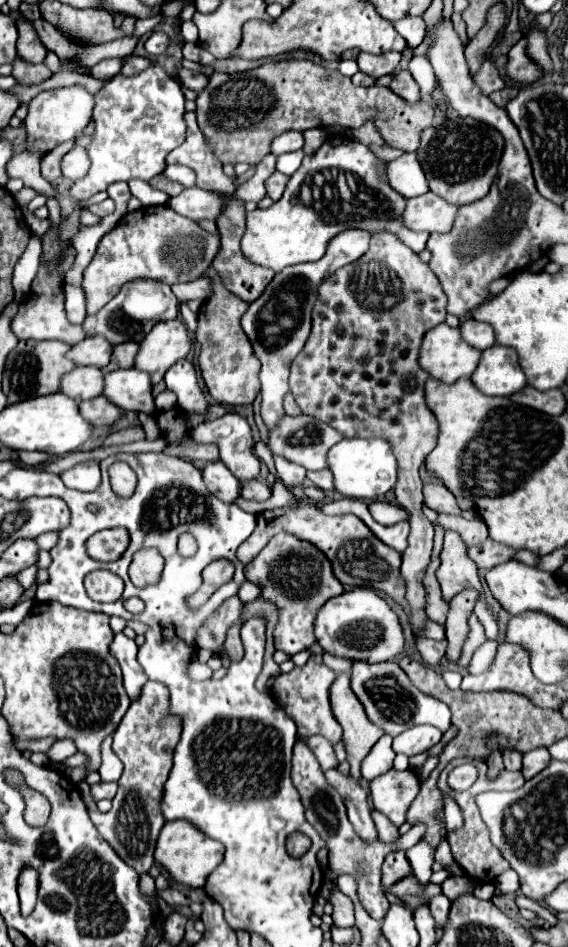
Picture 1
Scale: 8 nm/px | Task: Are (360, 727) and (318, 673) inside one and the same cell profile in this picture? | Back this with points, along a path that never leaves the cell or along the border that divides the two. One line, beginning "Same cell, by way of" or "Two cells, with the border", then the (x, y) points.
Two cells, with the border (337, 674), (336, 679), (334, 679), (334, 682), (330, 687), (329, 698), (332, 713), (334, 714), (336, 721), (340, 723), (343, 729), (341, 742)

